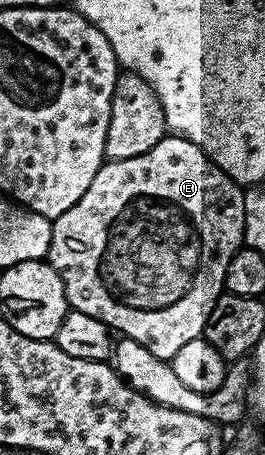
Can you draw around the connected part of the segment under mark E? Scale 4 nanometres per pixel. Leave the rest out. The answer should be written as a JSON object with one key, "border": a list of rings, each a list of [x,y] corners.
{"border":[[[167,135],[152,147],[152,151],[144,151],[144,155],[132,155],[132,159],[119,161],[107,160],[96,171],[96,179],[92,179],[88,191],[64,211],[64,215],[53,218],[50,230],[50,266],[60,275],[66,292],[66,304],[70,309],[84,311],[84,315],[92,315],[92,319],[100,319],[115,334],[132,339],[161,361],[173,362],[176,351],[184,347],[184,343],[199,340],[205,334],[208,315],[212,315],[212,307],[217,303],[226,288],[226,272],[228,263],[232,263],[232,255],[243,248],[245,235],[245,192],[243,186],[232,180],[217,163],[210,160],[200,146],[177,135]]]}

